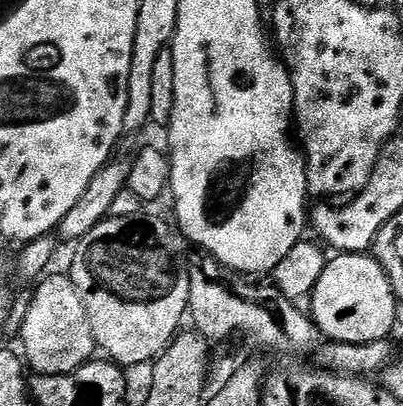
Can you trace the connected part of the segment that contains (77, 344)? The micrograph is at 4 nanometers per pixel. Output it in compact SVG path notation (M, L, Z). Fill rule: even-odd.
M65 273L53 274L37 283L39 286L35 288L22 318L24 358L35 375L71 374L95 357L94 329L76 284Z

